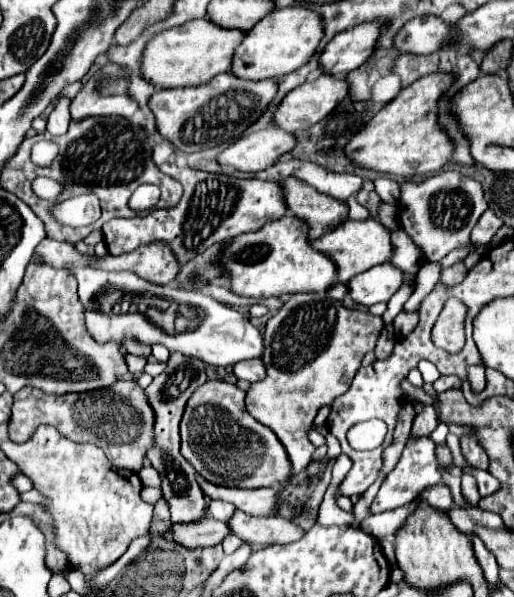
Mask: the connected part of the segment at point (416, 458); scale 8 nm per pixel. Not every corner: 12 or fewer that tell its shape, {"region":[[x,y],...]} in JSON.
{"region":[[409,437],[371,511],[411,503],[441,483],[435,443]]}

